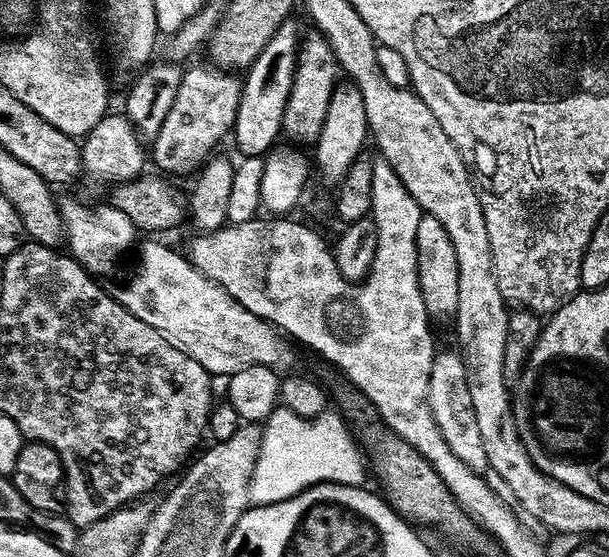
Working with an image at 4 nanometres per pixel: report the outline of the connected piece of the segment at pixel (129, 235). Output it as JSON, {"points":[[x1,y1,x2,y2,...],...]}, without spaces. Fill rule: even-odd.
{"points":[[75,199,58,200,60,217,65,234,65,245,72,258,86,268,93,277,107,277,114,273,115,259,122,251,132,247,139,232,129,217,114,207,114,204,99,205,93,209]]}

